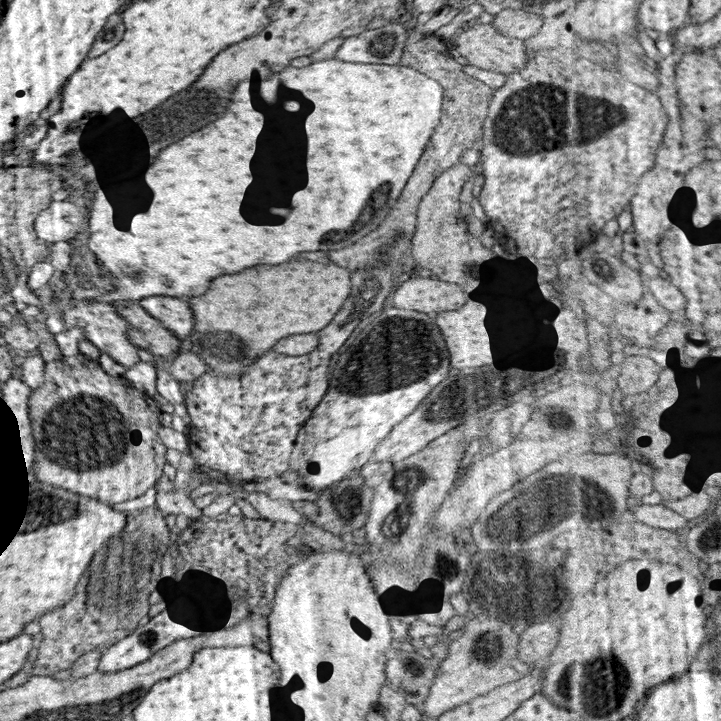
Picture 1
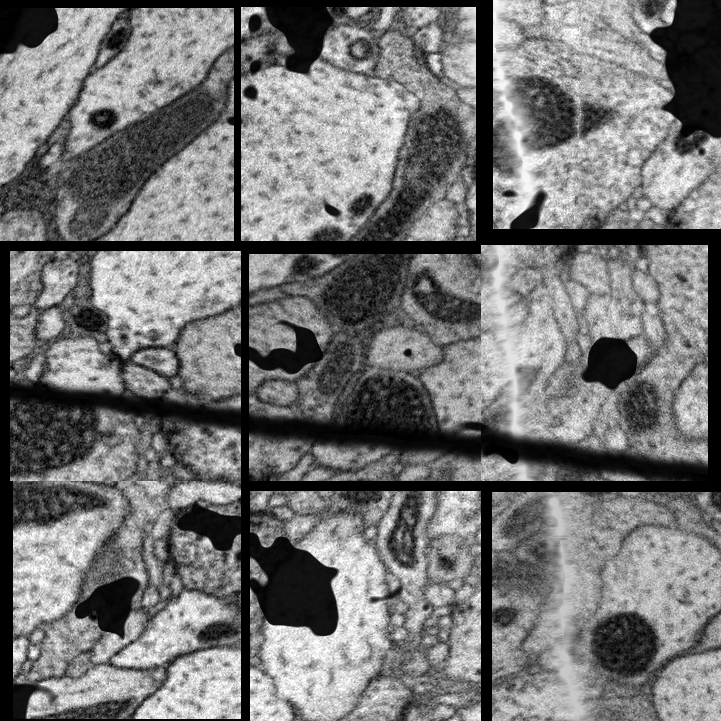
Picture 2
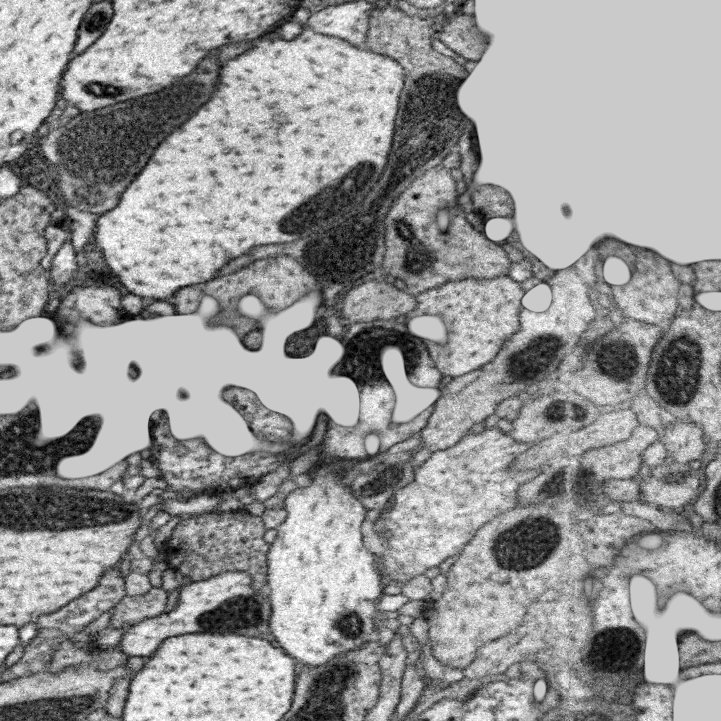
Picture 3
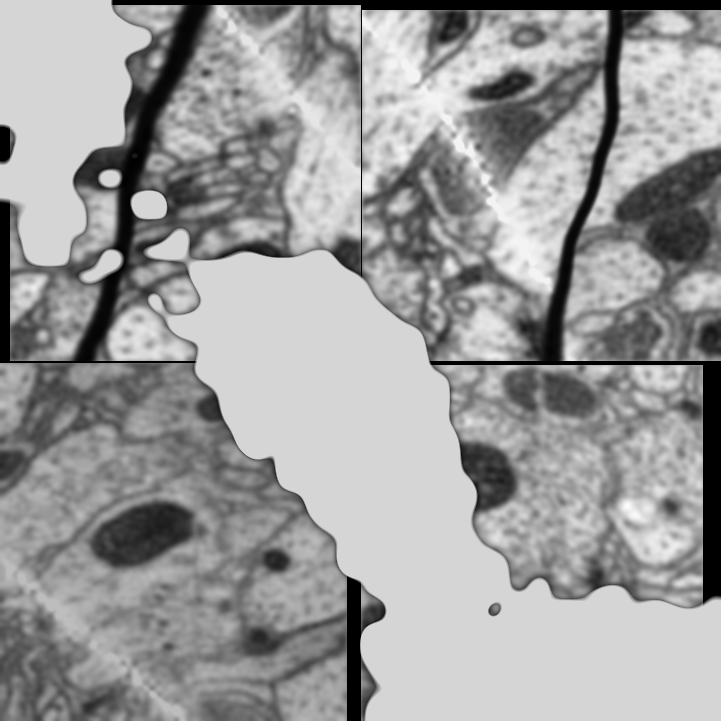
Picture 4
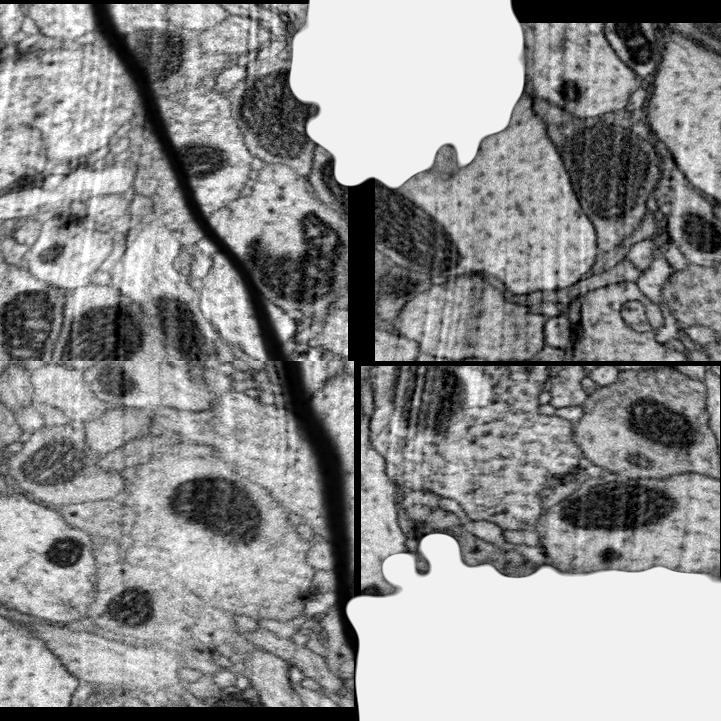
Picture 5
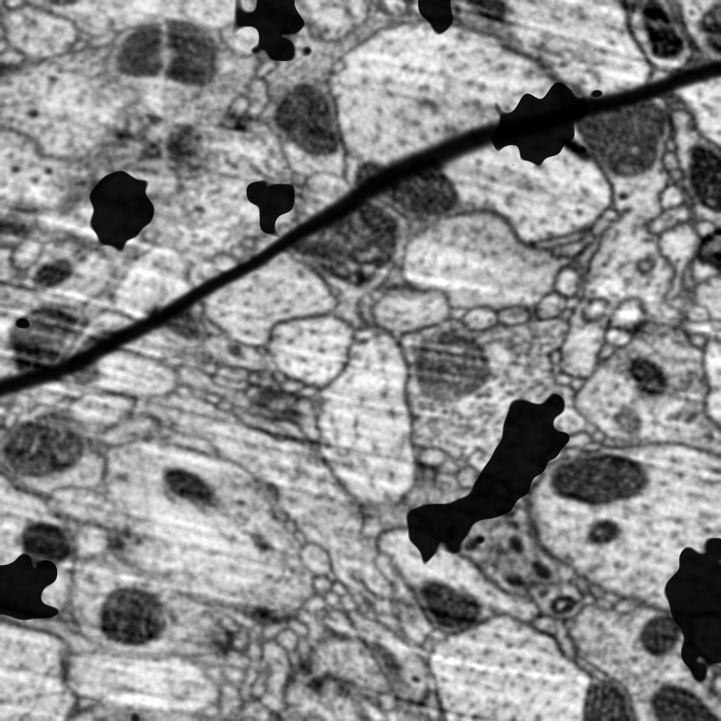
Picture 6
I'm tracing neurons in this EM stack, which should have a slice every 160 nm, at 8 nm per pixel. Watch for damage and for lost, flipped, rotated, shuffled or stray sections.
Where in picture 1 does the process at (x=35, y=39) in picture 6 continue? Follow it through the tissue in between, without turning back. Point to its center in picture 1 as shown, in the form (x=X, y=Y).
(x=665, y=11)

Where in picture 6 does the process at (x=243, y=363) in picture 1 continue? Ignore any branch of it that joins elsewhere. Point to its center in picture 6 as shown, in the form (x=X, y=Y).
(x=480, y=262)

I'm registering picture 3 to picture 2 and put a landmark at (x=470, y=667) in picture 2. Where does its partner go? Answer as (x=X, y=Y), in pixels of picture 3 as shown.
(x=449, y=663)

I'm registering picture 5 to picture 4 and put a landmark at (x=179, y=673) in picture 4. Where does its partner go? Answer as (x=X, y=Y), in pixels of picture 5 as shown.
(x=168, y=670)

